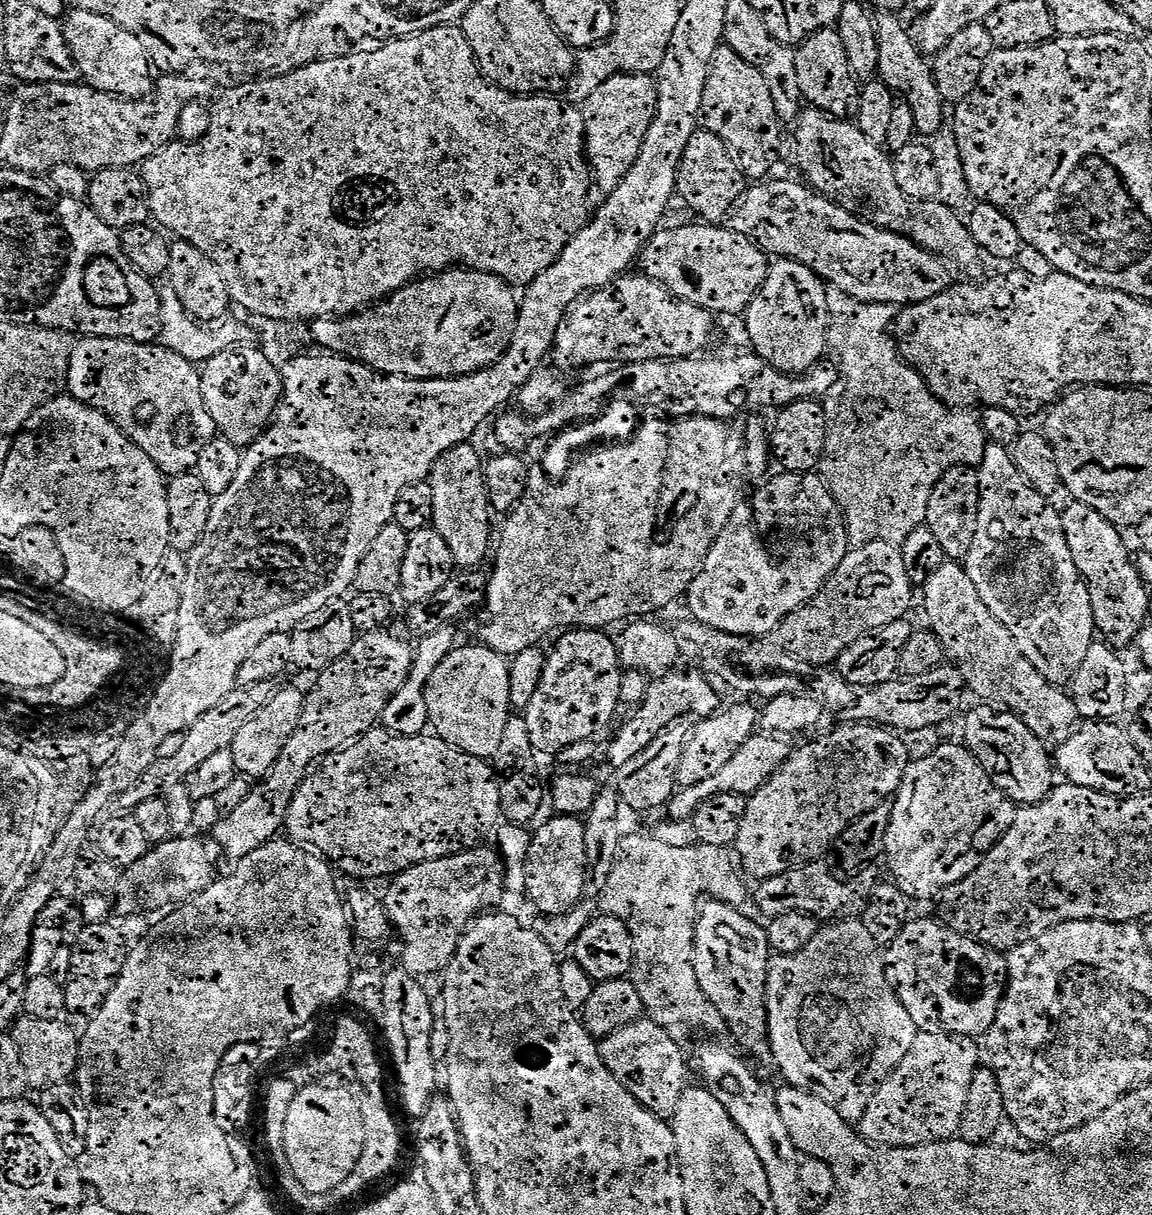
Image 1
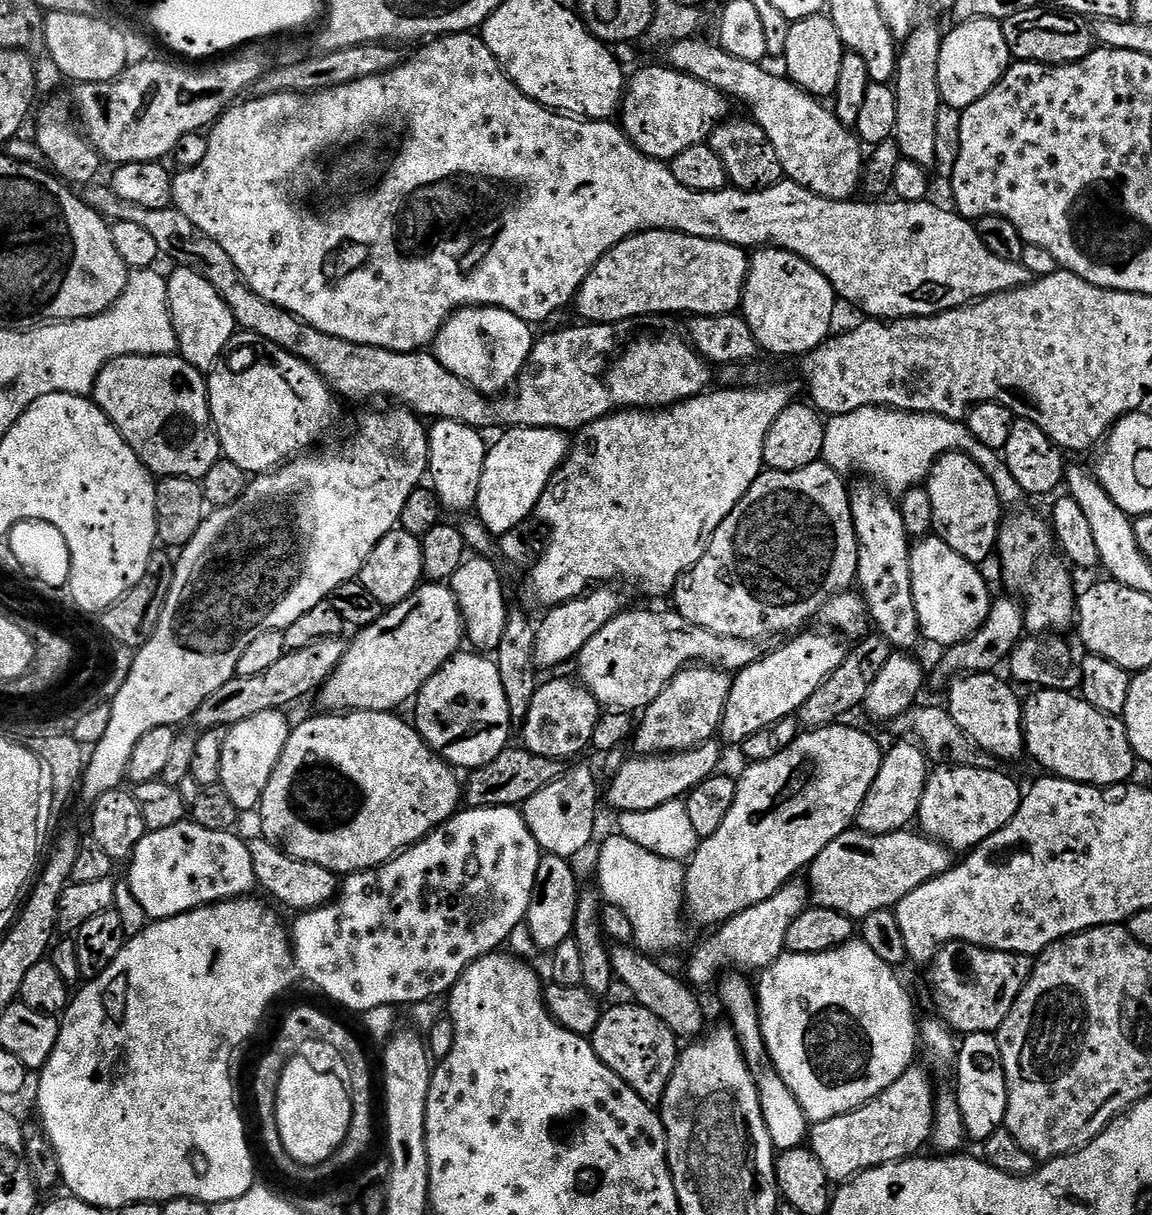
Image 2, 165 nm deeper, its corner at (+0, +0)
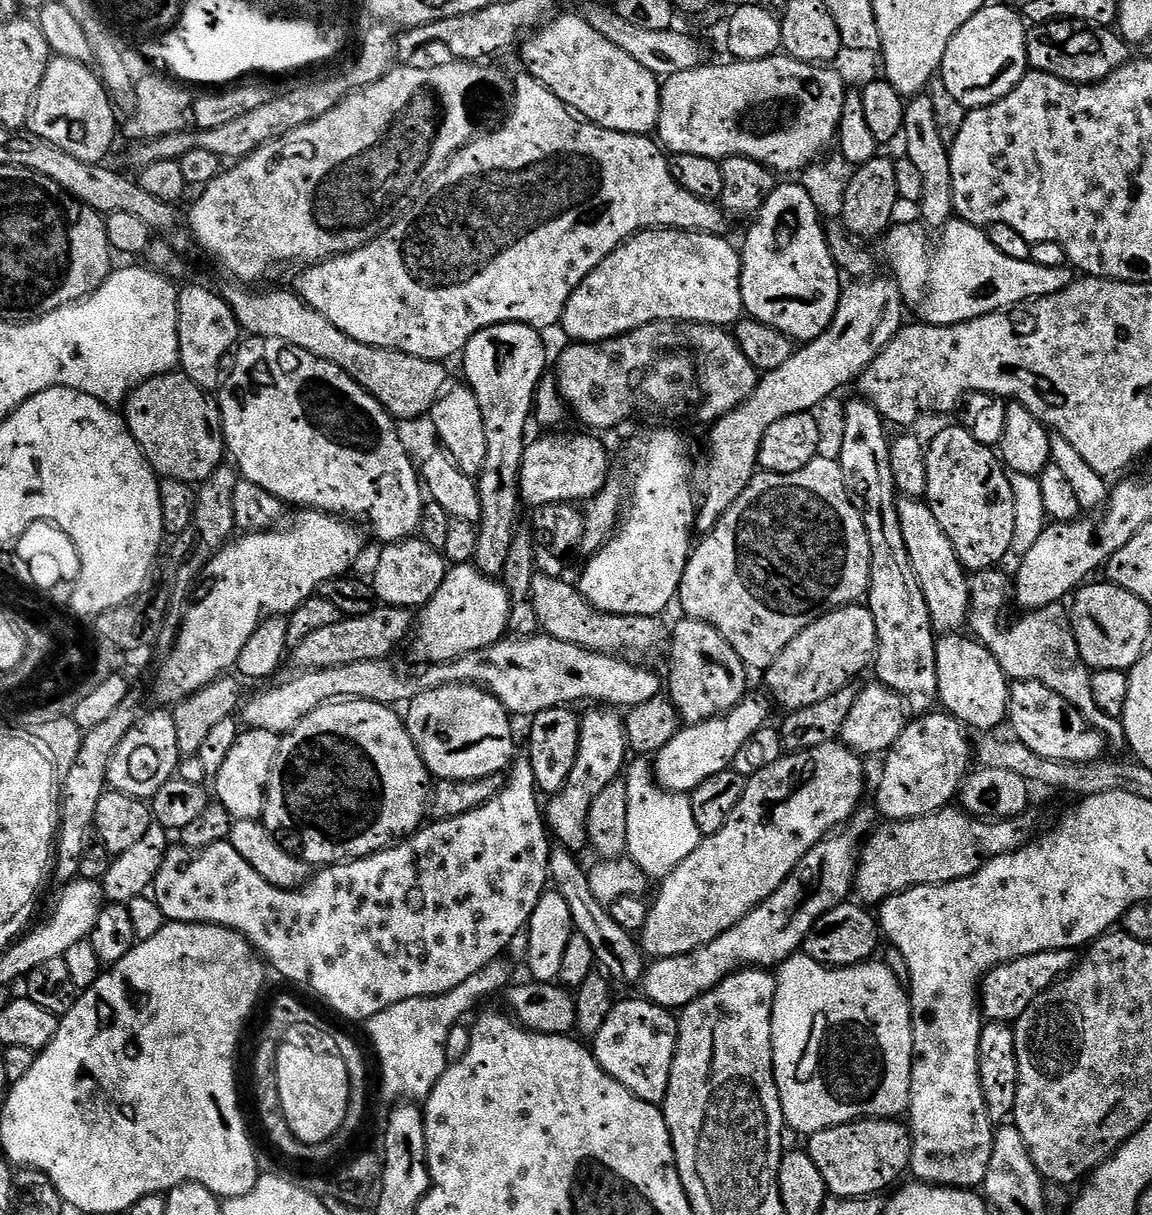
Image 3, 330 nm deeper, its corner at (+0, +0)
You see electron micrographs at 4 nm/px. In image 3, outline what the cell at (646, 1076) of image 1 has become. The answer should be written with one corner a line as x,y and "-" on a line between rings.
647,998
639,999
624,1000
621,1004
620,1001
613,1003
606,1022
602,1022
602,1030
598,1030
594,1038
594,1044
596,1044
594,1055
596,1061
604,1068
604,1072
613,1076
618,1082
622,1082
622,1086
626,1086
626,1090
636,1095
636,1099
660,1106
663,1105
666,1090
670,1086
670,1070
674,1062
678,1039
678,1020
669,1009
659,1008

